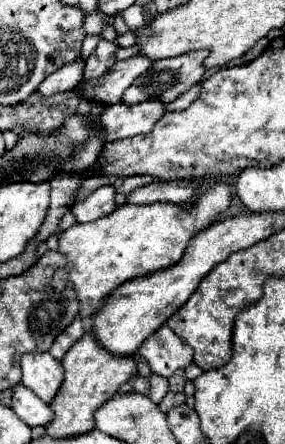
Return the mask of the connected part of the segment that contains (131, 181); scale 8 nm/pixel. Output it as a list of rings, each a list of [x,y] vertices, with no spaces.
[[[149,175],[123,177],[123,179],[119,179],[119,181],[115,183],[115,187],[117,187],[117,191],[119,191],[119,193],[125,193],[125,191],[127,191],[127,195],[129,195],[133,189],[137,189],[137,187],[141,187],[141,185],[147,185],[149,181],[153,181]]]

